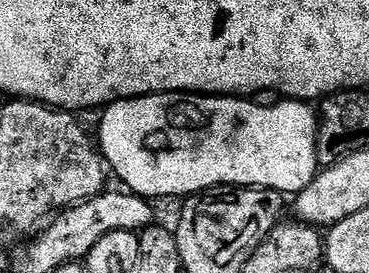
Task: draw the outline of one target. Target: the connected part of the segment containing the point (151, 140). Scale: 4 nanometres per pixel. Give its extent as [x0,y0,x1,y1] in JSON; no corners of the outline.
[96,93,320,199]

